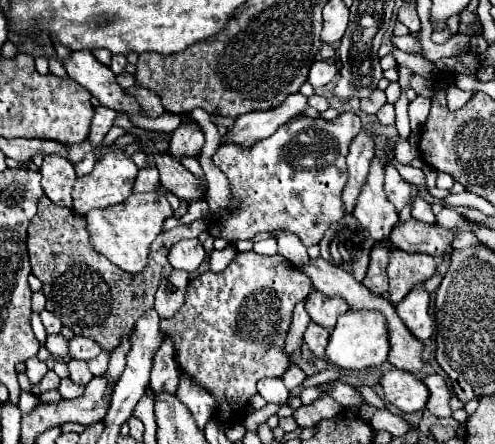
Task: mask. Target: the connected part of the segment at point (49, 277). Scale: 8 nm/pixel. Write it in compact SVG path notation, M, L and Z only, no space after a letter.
M43 195L39 199L39 211L29 225L27 251L33 275L43 283L47 311L55 313L73 333L91 337L101 349L113 351L121 343L121 337L135 327L135 321L143 317L147 309L153 309L153 295L161 279L173 271L171 263L167 261L169 249L181 239L199 237L199 233L205 229L207 221L197 219L189 225L161 231L159 237L151 243L147 267L133 275L119 269L107 261L107 257L91 249L87 221L83 221L81 213L75 213L75 209L59 207Z

